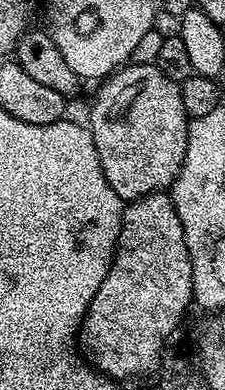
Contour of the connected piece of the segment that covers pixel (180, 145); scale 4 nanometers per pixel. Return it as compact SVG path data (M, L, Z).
M137 62L118 67L98 86L102 87L97 91L97 100L94 101L87 120L87 126L93 132L95 149L99 153L103 177L107 177L111 189L115 189L115 193L123 201L141 199L144 195L172 188L187 153L190 117L183 109L180 86L168 79L152 62Z

